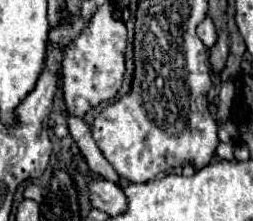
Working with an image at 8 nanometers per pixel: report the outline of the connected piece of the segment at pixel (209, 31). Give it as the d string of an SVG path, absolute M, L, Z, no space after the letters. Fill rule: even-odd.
M209 16L197 26L197 36L201 38L201 42L203 42L207 48L211 48L211 46L215 44L215 40L217 40L217 36L215 36L215 26L213 26L213 22L211 22Z

